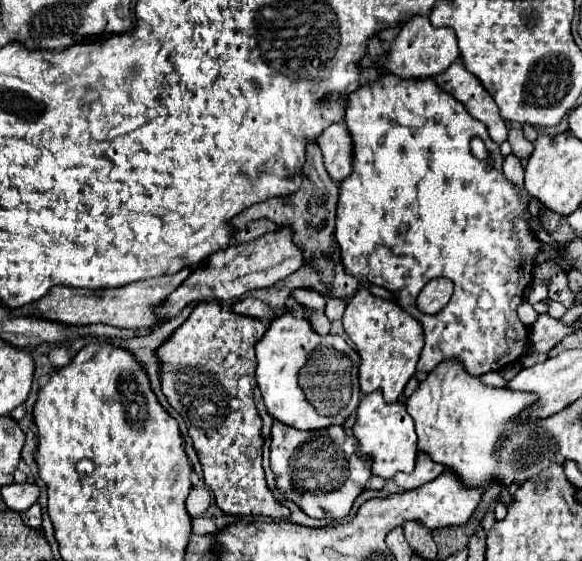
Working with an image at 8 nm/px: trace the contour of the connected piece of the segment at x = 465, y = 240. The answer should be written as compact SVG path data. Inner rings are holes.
M382 75L378 81L366 83L362 85L358 91L354 91L350 95L350 105L346 105L346 117L344 117L346 127L350 129L350 135L354 139L354 171L352 175L340 183L340 199L338 199L338 211L336 211L336 241L340 245L340 259L344 265L344 271L352 277L356 277L358 281L368 281L374 285L380 285L384 289L388 289L394 297L396 303L406 309L416 321L422 323L424 327L424 347L416 365L418 373L430 373L432 367L436 367L442 359L446 357L456 357L464 369L470 375L484 375L488 371L496 371L502 369L510 363L516 363L528 347L528 327L518 319L518 305L524 301L524 291L528 287L528 283L532 281L532 271L536 267L536 255L542 247L540 239L536 237L536 231L532 227L532 223L526 221L526 211L528 211L528 201L530 195L528 193L520 193L504 175L502 171L502 153L498 149L498 145L494 141L490 141L490 137L486 137L486 127L480 121L474 121L466 109L462 109L462 105L458 105L458 101L450 99L450 95L442 93L432 79L430 81L398 81L398 77L390 77L390 75ZM474 137L480 137L490 153L490 157L494 159L494 167L488 167L484 161L478 161L476 157L472 157L470 153L470 141ZM436 277L446 277L454 283L454 293L452 299L448 301L448 305L436 313L436 315L424 315L416 309L416 297L420 293L420 289ZM482 291L488 291L492 305L488 307L488 311L478 307L478 297Z

